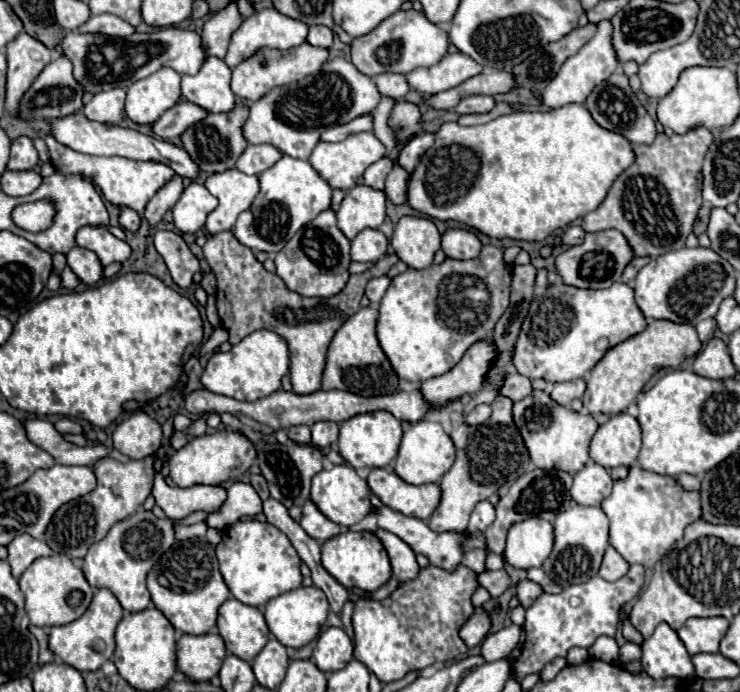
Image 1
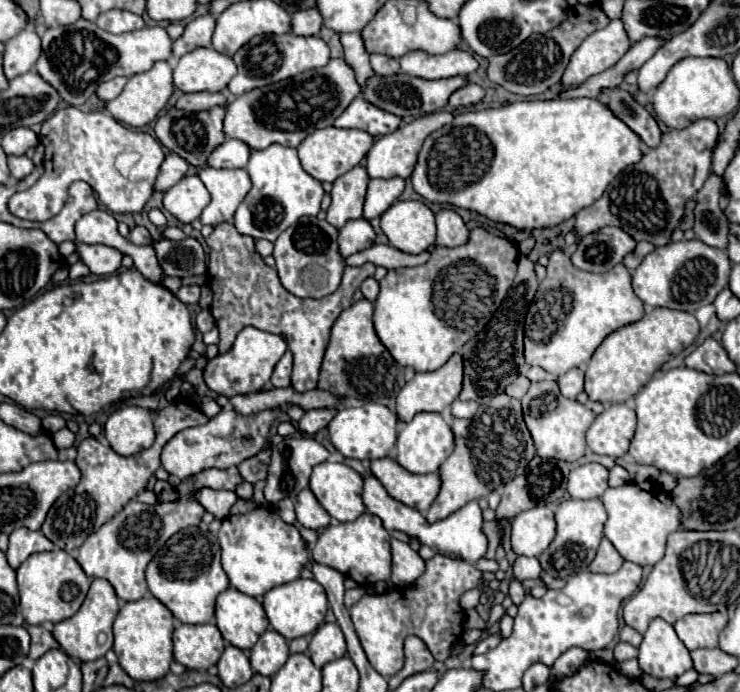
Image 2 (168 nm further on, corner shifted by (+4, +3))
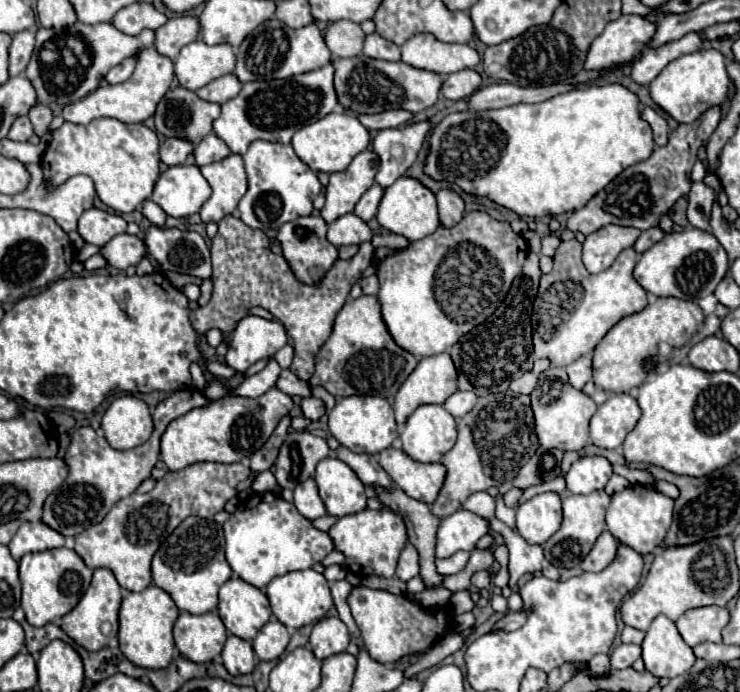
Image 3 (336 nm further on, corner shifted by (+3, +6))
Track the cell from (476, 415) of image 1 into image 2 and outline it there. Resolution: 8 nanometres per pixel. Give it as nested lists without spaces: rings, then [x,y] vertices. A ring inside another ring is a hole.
[[[454,401],[452,403],[452,415],[454,417],[460,417],[460,419],[468,419],[468,417],[474,417],[478,413],[478,403],[476,401]]]

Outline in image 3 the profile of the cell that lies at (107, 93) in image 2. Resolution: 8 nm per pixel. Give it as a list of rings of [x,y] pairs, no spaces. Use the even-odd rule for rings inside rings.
[[[133,56],[133,58],[125,58],[125,62],[113,66],[113,68],[107,72],[107,76],[105,76],[107,82],[109,82],[109,84],[125,82],[125,80],[133,74],[133,70],[135,70],[135,62],[137,62],[137,56]]]

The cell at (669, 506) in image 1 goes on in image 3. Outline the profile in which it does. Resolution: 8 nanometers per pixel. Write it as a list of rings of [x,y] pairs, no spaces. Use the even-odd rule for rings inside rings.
[[[629,486],[623,492],[611,496],[611,506],[607,508],[607,530],[623,544],[631,546],[639,554],[649,554],[657,546],[661,546],[669,526],[673,520],[673,500],[665,494],[643,488],[643,486]]]

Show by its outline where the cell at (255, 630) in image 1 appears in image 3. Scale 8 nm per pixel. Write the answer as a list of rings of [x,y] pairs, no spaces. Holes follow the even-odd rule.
[[[231,576],[219,588],[217,612],[225,628],[243,640],[253,640],[261,626],[271,618],[271,606],[265,592],[239,576]]]

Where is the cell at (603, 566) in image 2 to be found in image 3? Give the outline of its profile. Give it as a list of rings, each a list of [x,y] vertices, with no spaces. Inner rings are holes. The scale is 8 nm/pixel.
[[[603,530],[601,536],[597,538],[595,546],[591,548],[591,552],[583,558],[581,568],[589,570],[589,572],[601,572],[605,566],[609,566],[617,554],[617,546],[619,542],[613,538],[613,534],[609,534],[609,530]]]

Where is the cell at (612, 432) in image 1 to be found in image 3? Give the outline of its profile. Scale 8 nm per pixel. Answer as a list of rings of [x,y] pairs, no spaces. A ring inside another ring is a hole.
[[[609,394],[591,418],[589,438],[599,448],[619,448],[641,418],[641,408],[631,394]]]

